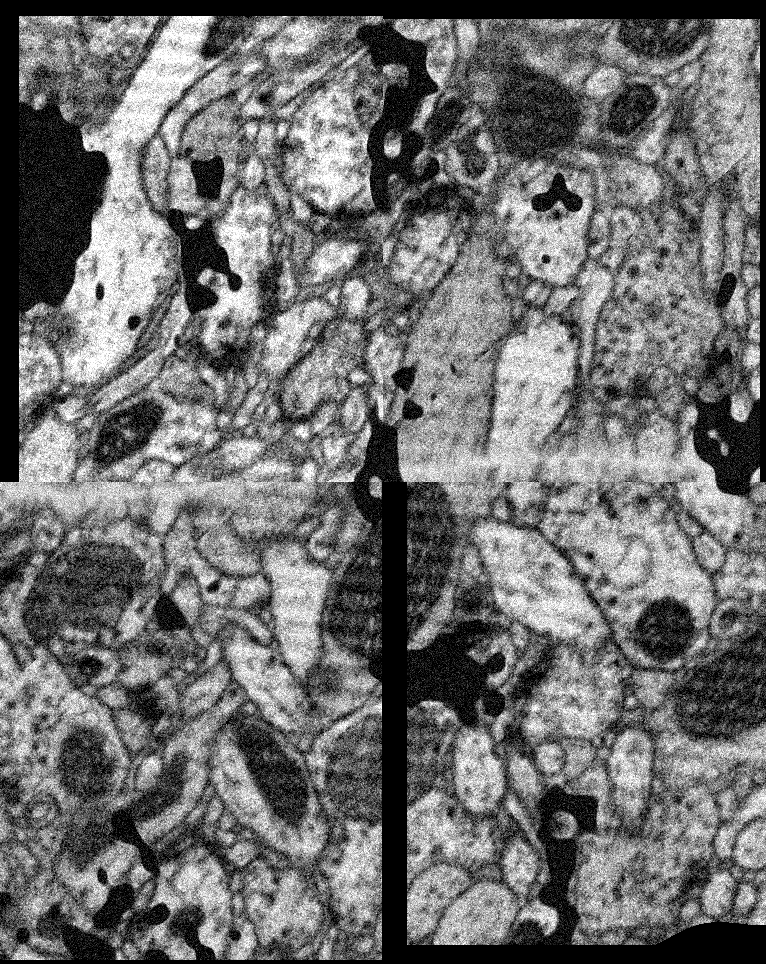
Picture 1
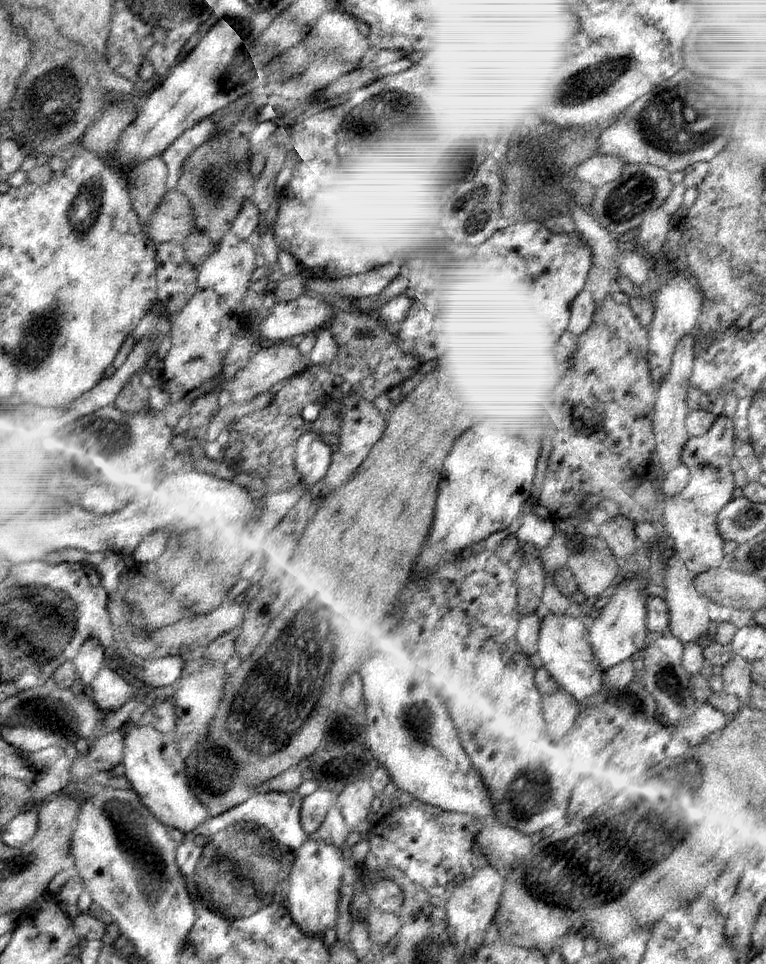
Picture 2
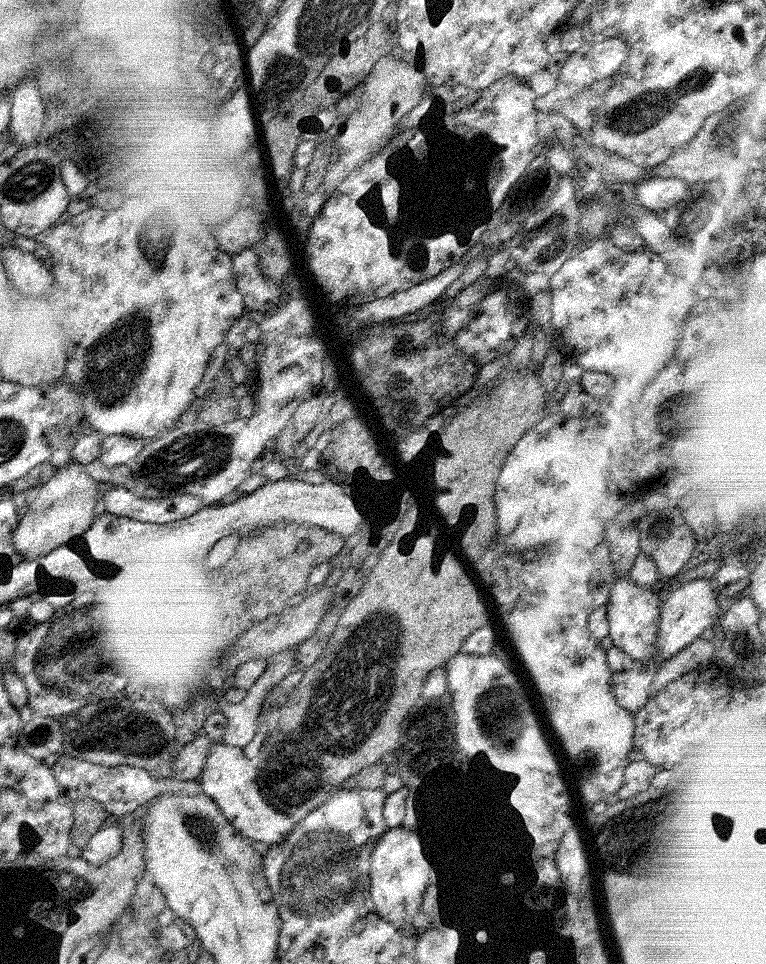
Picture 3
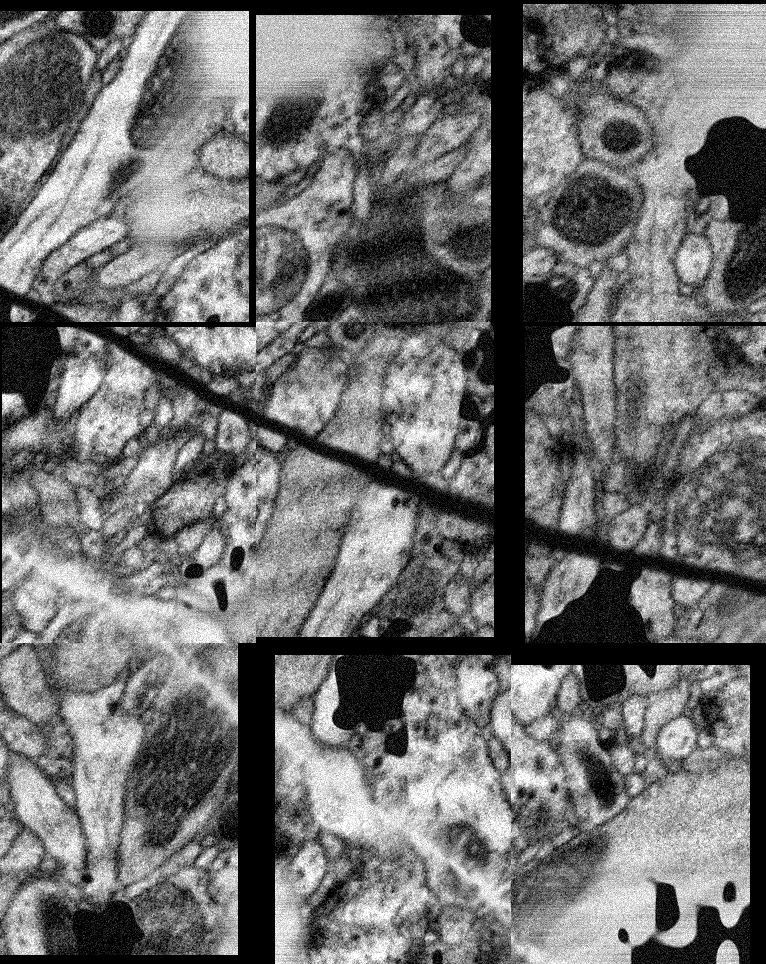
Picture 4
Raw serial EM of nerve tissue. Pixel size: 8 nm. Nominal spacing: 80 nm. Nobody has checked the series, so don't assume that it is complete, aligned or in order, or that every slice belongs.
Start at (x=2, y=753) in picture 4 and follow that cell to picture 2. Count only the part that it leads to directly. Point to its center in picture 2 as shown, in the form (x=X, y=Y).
(x=90, y=661)

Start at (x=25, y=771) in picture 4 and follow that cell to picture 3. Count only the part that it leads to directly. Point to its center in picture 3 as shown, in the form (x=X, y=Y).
(x=228, y=778)

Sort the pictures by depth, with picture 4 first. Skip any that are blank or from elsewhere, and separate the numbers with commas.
4, 1, 2, 3

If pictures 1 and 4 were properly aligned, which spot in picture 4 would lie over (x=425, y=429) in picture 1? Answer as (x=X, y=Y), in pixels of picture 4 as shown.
(x=261, y=576)

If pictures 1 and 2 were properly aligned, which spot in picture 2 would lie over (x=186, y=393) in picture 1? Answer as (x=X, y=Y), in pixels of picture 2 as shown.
(x=141, y=421)

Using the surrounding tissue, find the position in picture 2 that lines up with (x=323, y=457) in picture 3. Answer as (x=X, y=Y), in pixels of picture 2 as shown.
(x=226, y=450)

